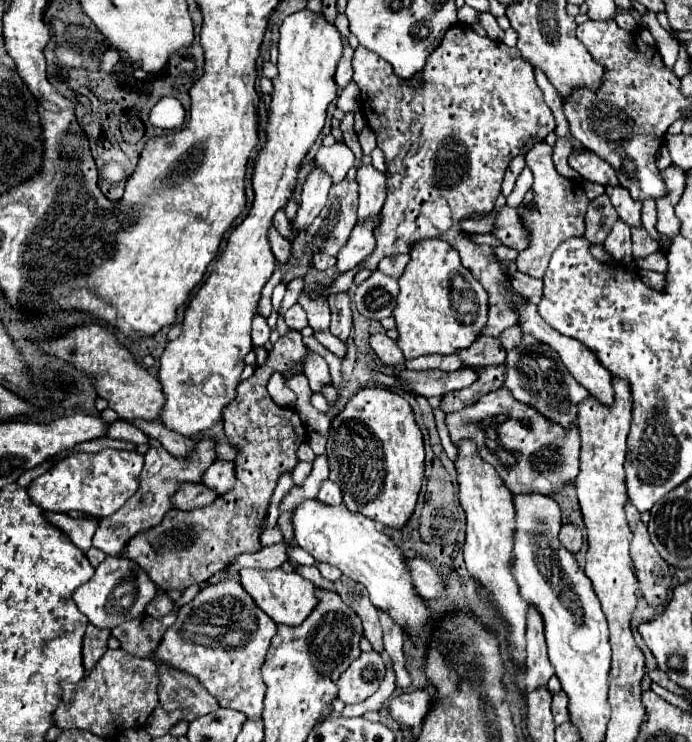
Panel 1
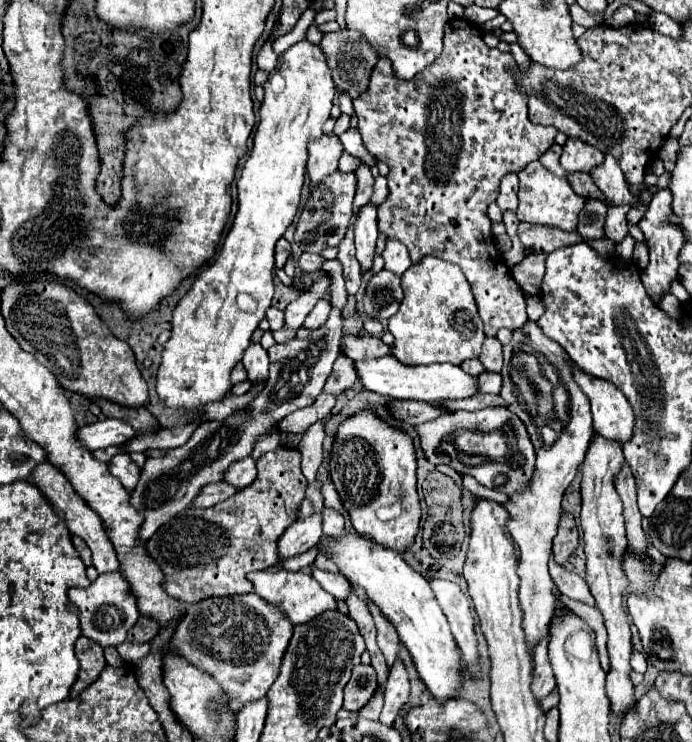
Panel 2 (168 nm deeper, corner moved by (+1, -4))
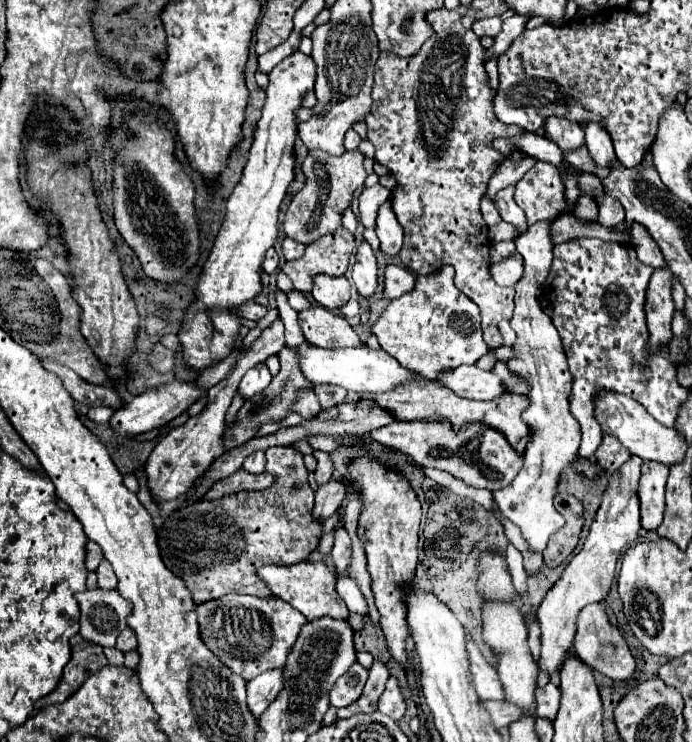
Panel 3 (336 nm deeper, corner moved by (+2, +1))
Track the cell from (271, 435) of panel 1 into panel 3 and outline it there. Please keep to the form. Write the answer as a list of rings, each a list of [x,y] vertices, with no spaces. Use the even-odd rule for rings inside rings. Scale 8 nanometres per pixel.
[[[270,447],[266,451],[266,471],[274,477],[274,485],[264,491],[242,491],[236,495],[226,495],[214,501],[194,501],[182,509],[176,509],[166,517],[164,525],[158,529],[158,547],[162,561],[168,569],[186,583],[196,605],[218,599],[226,593],[246,593],[256,597],[272,595],[264,581],[256,577],[256,567],[260,565],[292,565],[304,561],[320,541],[322,523],[312,519],[314,491],[308,485],[308,469],[304,467],[304,455],[294,447]]]

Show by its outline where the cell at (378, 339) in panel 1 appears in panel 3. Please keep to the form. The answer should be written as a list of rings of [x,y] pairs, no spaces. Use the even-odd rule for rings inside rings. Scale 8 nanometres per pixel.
[[[314,305],[312,309],[302,311],[300,325],[304,331],[306,341],[328,347],[328,349],[344,349],[344,347],[362,347],[358,333],[352,329],[352,325],[338,313],[332,313],[330,309],[324,309],[320,305]]]

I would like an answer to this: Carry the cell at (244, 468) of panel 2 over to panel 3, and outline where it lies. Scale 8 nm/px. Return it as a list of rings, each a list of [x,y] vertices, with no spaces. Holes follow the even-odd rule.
[[[256,451],[252,453],[250,457],[246,457],[242,469],[246,469],[248,473],[264,473],[264,465],[266,465],[266,457],[264,457],[264,451]]]

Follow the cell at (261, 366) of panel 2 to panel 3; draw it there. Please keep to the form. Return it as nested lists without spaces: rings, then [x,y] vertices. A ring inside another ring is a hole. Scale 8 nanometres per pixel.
[[[266,363],[254,365],[254,369],[248,369],[246,375],[242,377],[238,391],[244,395],[244,399],[250,399],[252,395],[256,395],[262,389],[266,389],[268,383],[270,383],[270,379],[272,379],[272,373],[266,367]]]

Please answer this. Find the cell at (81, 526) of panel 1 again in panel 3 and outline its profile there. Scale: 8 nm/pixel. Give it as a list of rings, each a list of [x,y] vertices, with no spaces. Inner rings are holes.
[[[88,541],[88,543],[86,543],[86,567],[88,567],[90,571],[94,571],[100,561],[102,561],[102,551],[100,551],[100,547],[98,547],[94,541]]]

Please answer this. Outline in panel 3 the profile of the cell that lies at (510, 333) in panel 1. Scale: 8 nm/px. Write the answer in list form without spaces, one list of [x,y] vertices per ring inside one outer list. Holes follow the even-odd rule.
[[[502,321],[502,323],[498,325],[498,329],[500,329],[500,335],[502,335],[502,339],[504,339],[504,345],[506,345],[506,347],[512,347],[512,345],[514,345],[514,339],[516,339],[516,333],[514,333],[514,329],[510,327],[510,323],[508,323],[508,321]]]

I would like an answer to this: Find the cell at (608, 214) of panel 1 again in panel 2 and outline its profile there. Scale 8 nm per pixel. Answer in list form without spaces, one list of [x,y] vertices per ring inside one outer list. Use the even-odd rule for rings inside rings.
[[[585,202],[581,214],[579,214],[579,224],[577,224],[577,232],[585,238],[585,240],[595,240],[595,238],[603,238],[603,224],[605,224],[605,216],[607,216],[607,206],[601,202]]]

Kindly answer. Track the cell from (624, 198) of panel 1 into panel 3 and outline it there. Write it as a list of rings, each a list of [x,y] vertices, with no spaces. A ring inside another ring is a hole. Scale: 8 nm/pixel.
[[[598,123],[586,125],[586,145],[588,145],[590,157],[596,161],[596,167],[608,169],[610,163],[616,161],[610,135],[602,129],[602,125]]]

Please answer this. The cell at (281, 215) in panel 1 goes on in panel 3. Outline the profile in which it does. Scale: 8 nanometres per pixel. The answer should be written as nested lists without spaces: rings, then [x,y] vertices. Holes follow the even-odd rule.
[[[272,247],[272,249],[268,249],[268,253],[266,253],[266,259],[264,259],[264,271],[266,273],[274,273],[276,269],[278,269],[278,265],[280,265],[280,261],[278,261],[278,253],[276,253],[276,249]]]

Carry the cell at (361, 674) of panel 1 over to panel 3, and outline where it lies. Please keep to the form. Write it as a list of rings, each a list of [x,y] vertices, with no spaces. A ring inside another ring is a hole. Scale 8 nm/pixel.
[[[354,663],[334,685],[330,691],[330,705],[334,707],[346,707],[354,703],[364,689],[364,683],[368,679],[368,669],[362,667],[360,663]]]

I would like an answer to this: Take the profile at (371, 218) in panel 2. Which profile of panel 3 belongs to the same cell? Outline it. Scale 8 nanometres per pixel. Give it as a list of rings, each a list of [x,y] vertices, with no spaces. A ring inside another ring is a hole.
[[[362,239],[356,251],[354,267],[352,267],[352,281],[364,299],[368,299],[376,289],[376,273],[378,273],[378,265],[376,265],[374,251],[370,243]]]

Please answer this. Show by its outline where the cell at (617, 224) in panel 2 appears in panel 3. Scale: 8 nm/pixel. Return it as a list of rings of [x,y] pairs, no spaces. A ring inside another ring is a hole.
[[[604,195],[604,197],[598,197],[596,203],[600,207],[600,215],[598,215],[600,225],[606,225],[606,227],[612,229],[612,227],[624,223],[624,209],[618,203],[618,199],[614,199],[610,195]]]

